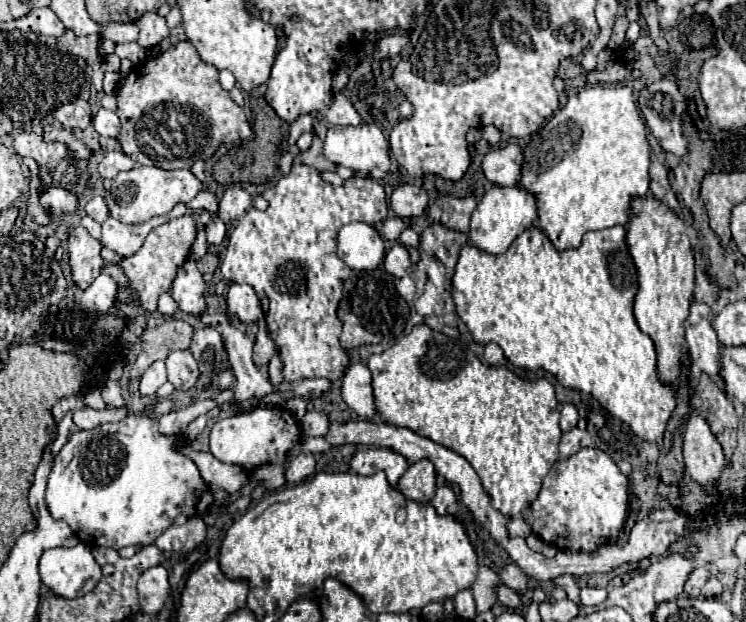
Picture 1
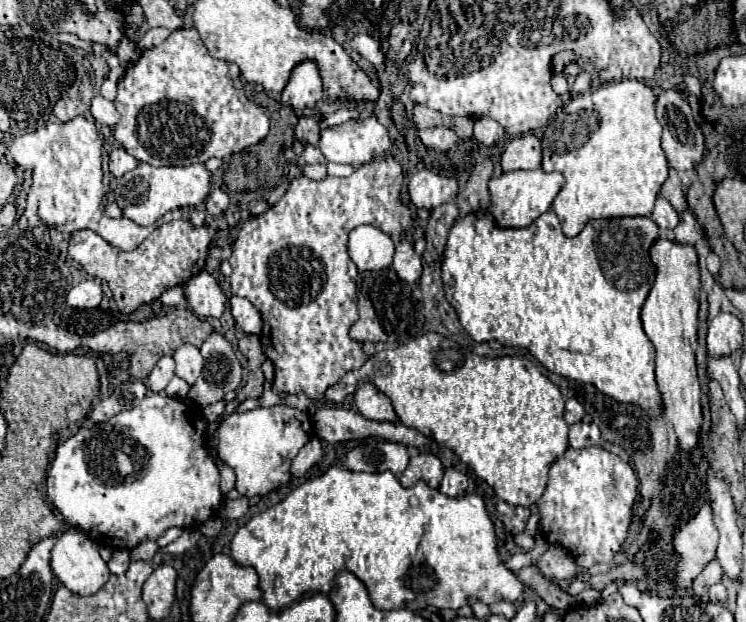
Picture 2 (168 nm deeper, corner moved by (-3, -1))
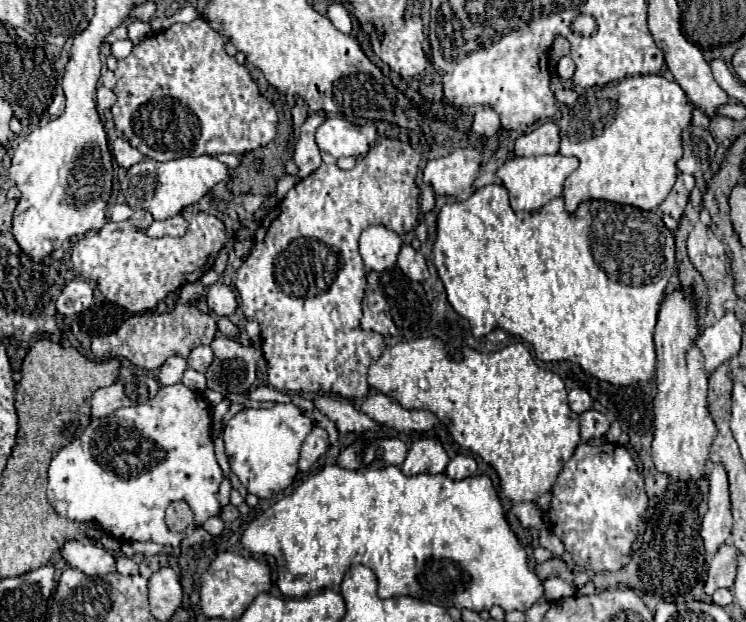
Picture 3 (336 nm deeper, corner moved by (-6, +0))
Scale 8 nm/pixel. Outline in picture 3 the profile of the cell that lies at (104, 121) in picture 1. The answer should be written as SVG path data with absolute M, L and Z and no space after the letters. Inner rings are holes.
M100 86L100 88L98 88L98 96L96 96L98 112L106 112L106 110L110 110L110 108L114 106L114 102L116 102L114 92L108 90L108 88L104 88L104 86Z

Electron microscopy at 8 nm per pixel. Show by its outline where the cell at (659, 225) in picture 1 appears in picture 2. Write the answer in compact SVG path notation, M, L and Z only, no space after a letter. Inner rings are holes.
M657 239L651 247L651 261L657 267L657 277L655 285L643 305L641 319L643 319L643 329L647 337L651 339L655 347L655 361L657 361L657 385L659 393L663 399L663 415L671 421L677 437L679 437L679 447L685 453L691 453L697 443L699 443L699 429L703 423L703 413L701 413L701 385L697 379L697 363L695 363L695 349L697 349L697 313L699 313L699 267L697 267L697 253L691 245L681 245L673 243L667 239Z

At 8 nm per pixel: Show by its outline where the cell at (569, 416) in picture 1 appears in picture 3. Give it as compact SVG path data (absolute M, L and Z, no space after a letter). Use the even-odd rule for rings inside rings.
M576 388L576 390L572 390L572 392L568 394L568 402L570 402L570 410L572 410L572 412L582 414L582 412L586 412L586 410L592 408L592 402L594 402L594 400L590 398L590 394L588 394L586 390Z

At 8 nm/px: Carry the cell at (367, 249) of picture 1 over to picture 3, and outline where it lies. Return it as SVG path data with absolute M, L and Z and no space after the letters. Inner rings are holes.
M370 226L360 236L360 256L366 270L386 270L396 264L402 240L384 226Z

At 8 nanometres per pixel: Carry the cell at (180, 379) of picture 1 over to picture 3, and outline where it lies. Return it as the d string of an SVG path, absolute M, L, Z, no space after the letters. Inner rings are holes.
M196 346L192 348L192 352L188 354L188 368L196 370L196 372L206 372L206 368L212 362L212 348L210 346Z

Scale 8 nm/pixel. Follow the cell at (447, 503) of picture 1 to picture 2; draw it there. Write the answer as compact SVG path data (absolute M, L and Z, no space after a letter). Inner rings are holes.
M451 467L451 469L447 469L445 475L443 475L443 481L441 481L441 485L439 485L439 491L441 491L443 495L455 497L455 495L465 493L467 485L469 485L467 475L463 475L459 469L453 469L453 467Z

